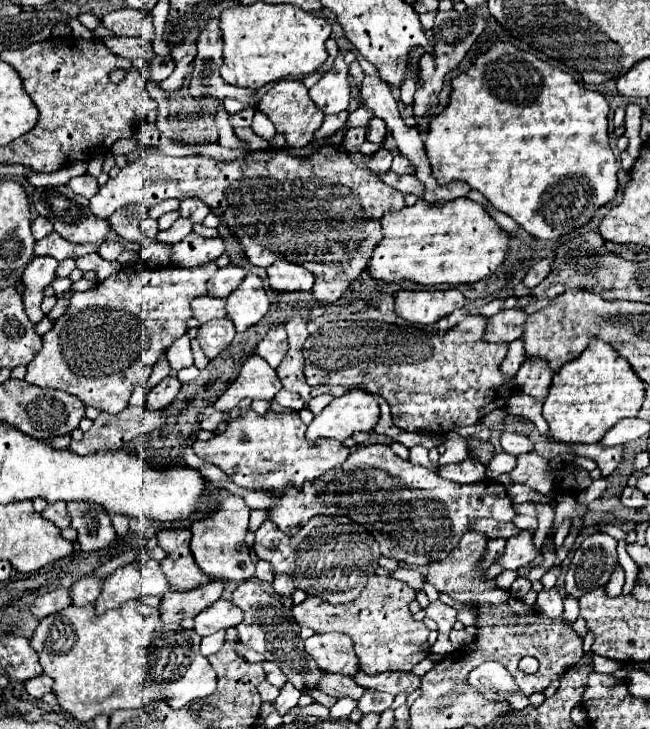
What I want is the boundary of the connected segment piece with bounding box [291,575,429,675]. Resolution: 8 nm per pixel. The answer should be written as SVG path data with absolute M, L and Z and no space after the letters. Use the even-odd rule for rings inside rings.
M371 575L361 595L343 605L331 605L319 597L307 597L301 605L293 605L293 619L299 625L311 627L315 633L339 631L353 639L355 653L361 661L361 671L375 675L383 671L411 671L415 663L429 655L429 629L425 623L415 621L409 603L415 599L415 591L391 577Z

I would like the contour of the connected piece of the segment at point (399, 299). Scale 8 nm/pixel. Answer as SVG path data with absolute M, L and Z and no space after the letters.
M459 289L447 291L399 291L395 295L397 317L415 323L431 325L447 317L455 309L465 307L467 297Z

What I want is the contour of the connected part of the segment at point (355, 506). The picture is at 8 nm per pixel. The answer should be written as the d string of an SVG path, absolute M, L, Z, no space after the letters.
M389 445L359 447L347 457L341 471L329 471L323 479L303 485L303 489L287 487L283 491L267 491L277 501L267 509L267 519L283 533L295 535L295 527L303 527L311 517L345 515L375 537L383 557L421 567L447 557L475 519L493 517L511 523L517 515L505 485L491 479L473 485L441 479L435 471L403 461Z

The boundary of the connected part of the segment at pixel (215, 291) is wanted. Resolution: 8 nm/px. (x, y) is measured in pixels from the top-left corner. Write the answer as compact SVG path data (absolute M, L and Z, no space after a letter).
M227 265L223 269L219 269L209 281L207 281L207 289L211 297L223 297L227 299L243 281L243 277L247 277L247 271L243 267L237 265Z

